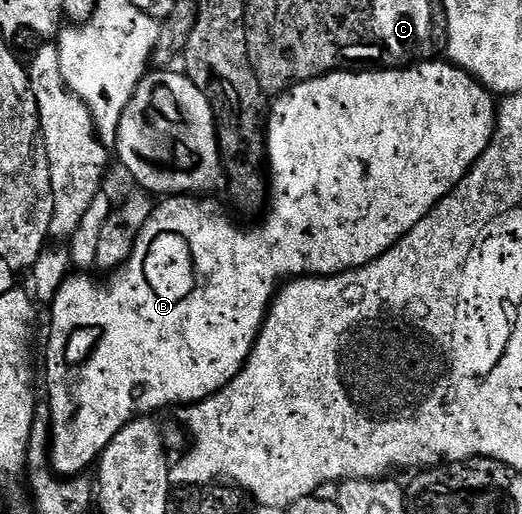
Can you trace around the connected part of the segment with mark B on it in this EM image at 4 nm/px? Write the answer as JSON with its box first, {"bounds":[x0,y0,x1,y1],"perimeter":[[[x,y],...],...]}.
{"bounds":[46,60,498,476],"perimeter":[[[422,60],[422,61],[419,61],[419,62],[418,62],[418,63],[417,63],[417,64],[415,64],[415,65],[413,65],[413,66],[411,66],[411,67],[409,67],[409,68],[403,68],[403,69],[400,69],[400,70],[363,70],[363,71],[361,71],[361,72],[335,72],[335,73],[332,73],[332,74],[326,74],[326,75],[325,75],[325,76],[323,76],[323,77],[322,77],[322,78],[313,78],[313,79],[312,79],[312,80],[308,80],[308,81],[307,81],[307,82],[302,82],[302,83],[301,83],[301,84],[299,84],[299,85],[298,85],[298,86],[291,86],[291,87],[290,87],[290,89],[289,89],[289,91],[288,91],[288,93],[286,93],[286,92],[283,92],[283,93],[281,93],[281,94],[279,94],[279,95],[277,95],[277,97],[275,97],[275,98],[274,98],[274,99],[273,99],[273,102],[272,102],[272,105],[271,105],[271,106],[270,106],[270,107],[269,107],[269,110],[268,110],[268,125],[267,125],[267,128],[266,128],[266,152],[267,152],[267,155],[268,155],[268,174],[269,174],[269,178],[268,178],[268,209],[267,209],[267,210],[266,210],[266,211],[265,211],[265,214],[264,214],[264,217],[263,217],[263,218],[262,218],[262,219],[261,219],[261,221],[262,221],[262,220],[263,220],[263,222],[262,222],[262,223],[260,223],[260,224],[259,224],[259,226],[254,226],[254,227],[252,227],[252,228],[251,228],[251,230],[245,230],[245,228],[244,228],[244,227],[242,227],[242,226],[237,226],[237,224],[236,224],[236,223],[234,223],[234,222],[233,222],[233,220],[232,220],[232,219],[230,219],[230,218],[229,218],[229,216],[228,216],[228,215],[226,215],[226,214],[225,214],[225,212],[224,212],[224,211],[222,211],[222,210],[221,210],[221,208],[220,208],[220,207],[218,207],[218,206],[217,206],[217,204],[216,204],[216,203],[214,203],[214,202],[206,202],[206,201],[210,201],[210,200],[203,200],[203,199],[202,199],[202,198],[201,198],[201,197],[198,197],[198,196],[170,196],[170,197],[167,197],[167,198],[166,198],[166,199],[165,199],[165,201],[163,201],[163,202],[166,202],[166,203],[164,203],[164,204],[163,204],[163,206],[162,206],[162,203],[161,203],[161,204],[158,204],[158,205],[155,205],[155,207],[154,207],[154,215],[153,215],[153,216],[152,216],[152,217],[151,217],[151,218],[150,218],[150,219],[149,219],[149,220],[148,220],[148,224],[144,224],[144,228],[143,228],[143,229],[142,229],[142,231],[141,231],[141,232],[140,232],[140,236],[139,236],[139,237],[138,237],[138,239],[137,239],[137,240],[136,240],[136,244],[135,244],[135,245],[134,245],[134,250],[133,250],[133,251],[132,251],[132,252],[131,252],[131,253],[130,253],[130,258],[129,258],[129,259],[128,259],[128,260],[127,260],[127,262],[126,262],[126,264],[125,264],[125,266],[123,266],[123,267],[121,267],[121,268],[119,268],[119,269],[117,269],[117,270],[115,270],[115,271],[113,271],[113,273],[111,273],[111,274],[110,274],[110,275],[109,275],[109,278],[110,278],[110,283],[108,283],[108,284],[107,284],[107,286],[101,286],[101,284],[100,284],[100,283],[98,283],[98,282],[93,282],[93,280],[92,280],[92,279],[90,279],[90,278],[86,278],[86,277],[90,277],[90,276],[78,276],[78,277],[82,277],[82,278],[74,278],[74,276],[70,276],[70,277],[67,277],[67,278],[66,278],[66,280],[65,280],[65,281],[64,281],[64,282],[63,282],[63,284],[62,284],[62,286],[61,286],[61,287],[60,287],[60,288],[59,288],[59,290],[58,290],[58,294],[57,294],[57,295],[56,295],[56,296],[55,296],[55,298],[54,298],[54,301],[53,301],[53,303],[52,303],[52,305],[51,305],[51,306],[50,306],[50,307],[49,307],[49,310],[48,310],[48,311],[50,311],[50,343],[48,343],[48,344],[47,344],[47,346],[46,346],[46,394],[47,394],[47,396],[48,396],[48,397],[50,397],[50,422],[51,422],[51,424],[52,424],[52,425],[54,425],[54,447],[52,447],[52,448],[51,448],[51,450],[50,450],[50,462],[51,462],[51,464],[52,464],[52,465],[54,465],[54,466],[58,466],[58,470],[59,470],[59,472],[60,472],[60,474],[59,474],[59,475],[62,475],[62,476],[77,476],[77,475],[81,475],[81,474],[82,474],[82,473],[83,473],[83,472],[86,472],[86,471],[88,471],[88,470],[86,470],[86,469],[88,469],[88,468],[89,468],[89,466],[91,466],[91,467],[93,467],[93,466],[94,466],[94,465],[95,465],[95,463],[97,463],[97,462],[98,462],[98,460],[99,460],[99,459],[100,459],[100,458],[101,458],[101,457],[102,457],[102,453],[104,453],[104,451],[105,451],[105,450],[106,450],[106,449],[107,449],[107,448],[108,448],[108,444],[109,444],[109,443],[110,443],[110,441],[111,441],[111,440],[113,440],[113,439],[114,439],[114,437],[115,437],[115,436],[116,436],[116,432],[120,432],[120,428],[124,428],[124,427],[125,427],[125,426],[126,426],[126,425],[127,425],[127,424],[128,424],[128,423],[129,423],[129,422],[132,422],[132,421],[134,421],[134,419],[135,419],[135,418],[137,418],[137,417],[139,417],[139,416],[154,416],[154,415],[157,415],[157,413],[156,413],[156,412],[157,412],[157,410],[166,410],[166,409],[168,409],[168,408],[169,408],[169,406],[178,406],[178,407],[177,407],[177,408],[185,408],[185,407],[187,407],[187,406],[189,406],[189,405],[190,405],[190,403],[191,403],[191,402],[203,402],[203,400],[205,400],[205,399],[206,399],[206,398],[212,398],[212,397],[214,397],[214,395],[215,395],[215,394],[219,394],[219,393],[220,393],[220,392],[221,392],[221,391],[222,391],[222,390],[223,390],[223,388],[224,388],[224,387],[226,387],[226,386],[227,386],[227,384],[228,384],[228,383],[230,383],[230,381],[231,381],[231,380],[232,380],[232,379],[233,379],[233,378],[234,378],[234,377],[235,377],[235,376],[237,376],[237,374],[239,374],[239,373],[240,373],[240,372],[241,372],[241,371],[242,371],[242,370],[243,370],[243,369],[244,369],[244,368],[245,368],[245,366],[246,366],[246,362],[247,362],[247,361],[248,361],[248,359],[249,359],[249,358],[250,358],[250,353],[252,353],[252,352],[253,352],[253,350],[254,350],[254,345],[255,345],[255,344],[256,344],[256,343],[257,343],[257,342],[258,342],[258,333],[259,333],[259,332],[261,332],[261,330],[262,330],[262,325],[264,325],[264,323],[266,323],[266,316],[267,316],[267,314],[269,314],[269,312],[270,312],[270,303],[271,303],[271,302],[273,302],[273,301],[274,301],[274,299],[275,299],[275,297],[276,297],[276,295],[277,295],[277,293],[278,293],[278,291],[279,291],[279,289],[280,289],[280,284],[282,284],[282,283],[285,283],[285,282],[286,282],[286,281],[287,281],[287,280],[293,280],[293,279],[296,279],[296,278],[304,278],[304,277],[307,277],[307,276],[329,276],[329,275],[332,275],[332,274],[344,274],[344,273],[346,273],[346,271],[348,271],[348,270],[357,270],[357,269],[358,269],[358,267],[360,267],[360,266],[367,266],[367,265],[368,265],[368,264],[369,264],[369,262],[374,262],[374,261],[376,261],[376,260],[377,260],[377,259],[378,259],[378,257],[379,257],[379,256],[381,256],[381,254],[383,254],[383,253],[384,253],[384,252],[388,252],[388,251],[389,251],[389,250],[390,250],[390,249],[392,249],[392,247],[393,247],[393,246],[394,246],[394,245],[396,245],[396,244],[397,244],[397,242],[399,242],[399,240],[401,240],[401,238],[403,238],[403,236],[405,236],[405,234],[406,234],[406,233],[407,233],[407,232],[409,232],[409,230],[411,230],[411,229],[412,229],[412,228],[416,228],[416,224],[420,224],[420,220],[424,220],[424,219],[425,219],[425,218],[426,218],[426,217],[428,217],[428,216],[429,216],[429,215],[430,215],[430,213],[432,213],[432,212],[433,212],[433,211],[434,211],[434,207],[435,207],[435,206],[437,206],[437,205],[438,205],[438,203],[439,203],[439,202],[441,202],[441,201],[442,201],[442,199],[443,199],[443,198],[446,198],[446,197],[448,197],[448,195],[449,195],[449,194],[450,194],[450,193],[451,193],[451,192],[452,192],[452,191],[454,191],[454,189],[456,189],[456,188],[457,188],[457,186],[458,186],[458,185],[459,185],[459,184],[460,184],[460,183],[461,183],[461,182],[462,182],[462,180],[463,180],[463,178],[465,178],[465,177],[466,177],[466,175],[467,175],[467,174],[469,174],[469,172],[470,172],[470,169],[471,169],[471,168],[473,168],[473,167],[474,167],[474,165],[475,165],[475,164],[476,164],[476,163],[478,163],[478,157],[479,157],[479,156],[481,156],[481,154],[483,154],[483,152],[485,152],[485,150],[486,150],[486,149],[488,149],[488,147],[489,147],[489,146],[490,146],[490,142],[491,142],[491,140],[493,140],[493,138],[494,138],[494,128],[495,128],[495,125],[496,125],[496,123],[497,123],[497,120],[498,120],[498,111],[497,111],[497,109],[496,109],[496,98],[495,98],[495,95],[493,95],[493,94],[491,94],[491,93],[490,93],[490,91],[489,91],[489,90],[487,90],[487,89],[486,89],[486,87],[484,87],[484,86],[482,86],[482,85],[481,85],[481,84],[480,84],[480,83],[478,83],[478,81],[476,81],[476,80],[475,80],[475,78],[474,78],[474,77],[473,77],[473,76],[472,76],[472,75],[471,75],[471,74],[469,74],[469,73],[468,73],[468,72],[467,72],[467,71],[466,71],[466,70],[461,70],[461,69],[460,69],[460,68],[459,68],[459,66],[455,66],[455,65],[454,65],[454,63],[453,63],[453,62],[451,62],[451,61],[449,61],[449,60],[443,60],[443,62],[438,62],[438,61],[439,61],[439,60]]]}

